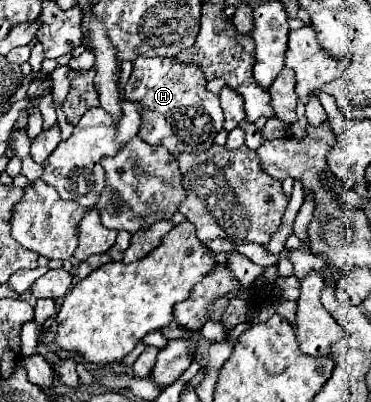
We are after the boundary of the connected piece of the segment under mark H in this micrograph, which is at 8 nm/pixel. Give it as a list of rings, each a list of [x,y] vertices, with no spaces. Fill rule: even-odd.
[[[136,57],[124,95],[132,93],[142,105],[140,139],[150,145],[164,145],[172,155],[206,151],[224,125],[218,95],[206,89],[206,77],[200,67],[184,65],[174,57]]]

